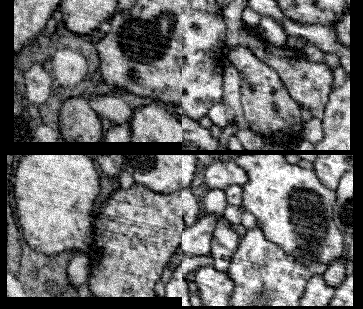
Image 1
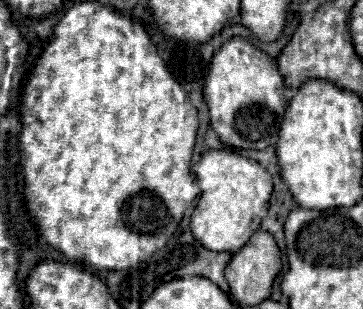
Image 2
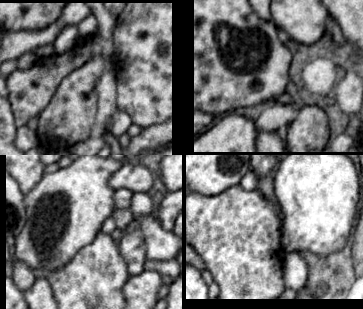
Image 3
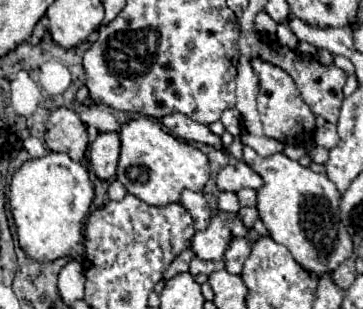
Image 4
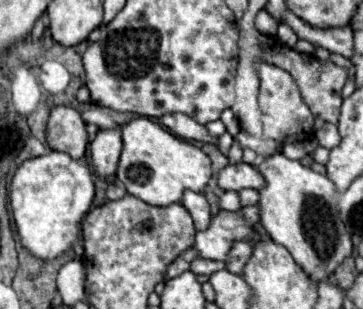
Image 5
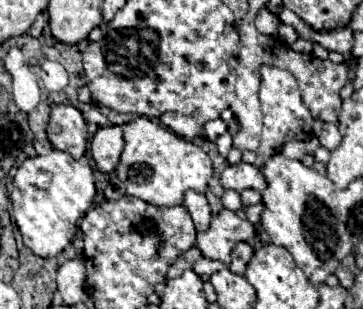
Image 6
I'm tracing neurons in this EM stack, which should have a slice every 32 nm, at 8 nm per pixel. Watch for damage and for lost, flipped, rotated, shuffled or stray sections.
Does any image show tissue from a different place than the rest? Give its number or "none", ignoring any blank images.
2

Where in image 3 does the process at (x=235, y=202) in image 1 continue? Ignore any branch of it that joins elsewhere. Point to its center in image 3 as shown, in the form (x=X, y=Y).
(x=121, y=197)

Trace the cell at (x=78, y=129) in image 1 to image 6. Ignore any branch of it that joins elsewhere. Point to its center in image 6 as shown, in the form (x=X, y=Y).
(x=67, y=129)

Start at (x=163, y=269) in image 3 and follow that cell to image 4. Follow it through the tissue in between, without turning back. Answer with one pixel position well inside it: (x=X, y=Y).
(x=197, y=267)

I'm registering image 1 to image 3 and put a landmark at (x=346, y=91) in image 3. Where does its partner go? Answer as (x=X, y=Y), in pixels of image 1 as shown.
(x=42, y=81)

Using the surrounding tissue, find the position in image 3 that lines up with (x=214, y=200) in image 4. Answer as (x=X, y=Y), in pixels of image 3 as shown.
(x=153, y=200)

